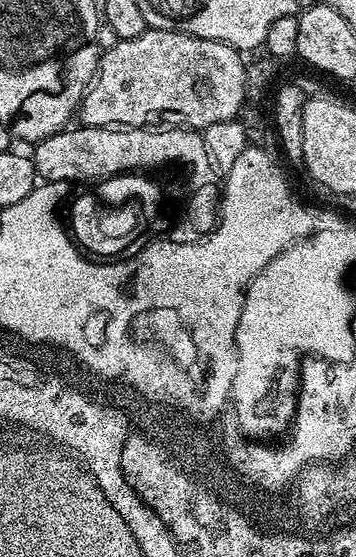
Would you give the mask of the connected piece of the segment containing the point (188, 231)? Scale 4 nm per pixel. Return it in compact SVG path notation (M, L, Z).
M84 125L80 129L65 128L63 131L50 135L46 139L36 141L36 150L30 153L36 176L41 182L66 181L69 183L95 183L106 177L116 177L119 173L135 173L137 171L156 171L159 165L177 165L184 172L184 177L188 180L188 197L196 205L201 205L204 209L184 209L180 213L180 218L175 218L170 229L170 237L177 241L175 244L180 247L189 243L199 242L207 238L212 232L217 220L218 213L213 207L219 206L222 196L222 185L218 180L217 170L213 166L212 159L208 156L207 145L203 136L195 129L187 127L164 127L168 129L160 130L157 127L109 127L99 129L93 125Z

